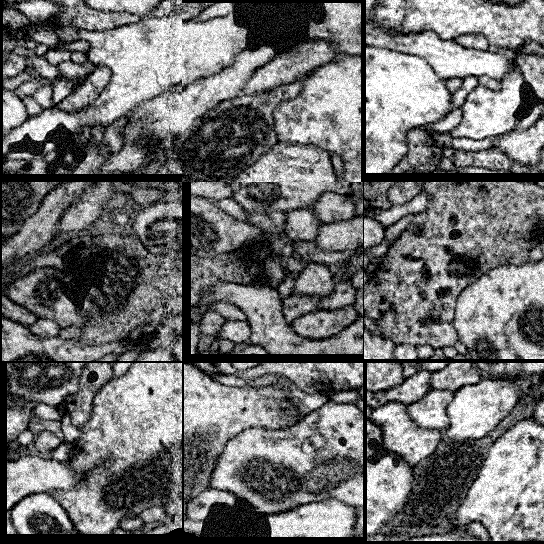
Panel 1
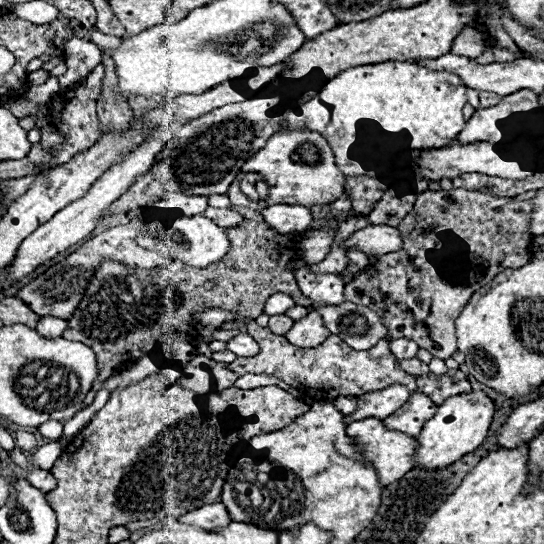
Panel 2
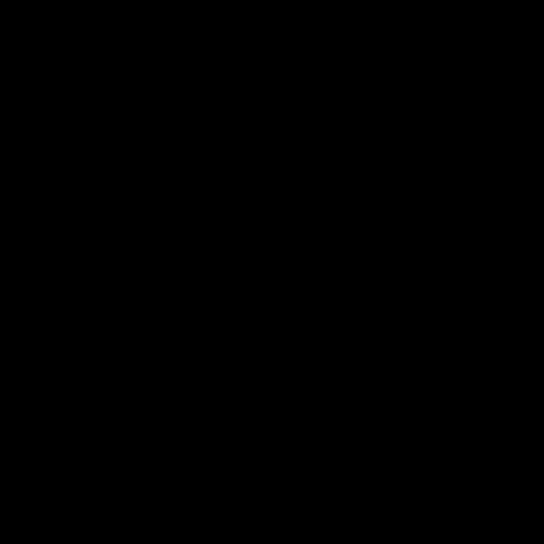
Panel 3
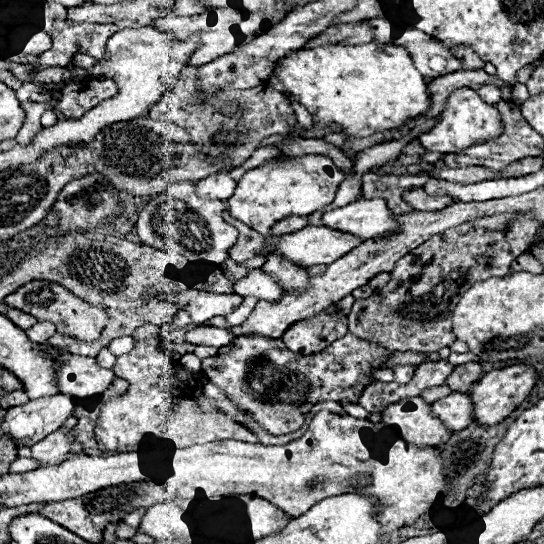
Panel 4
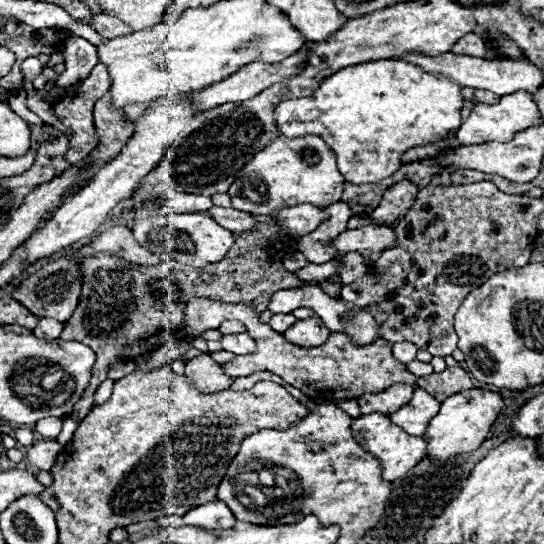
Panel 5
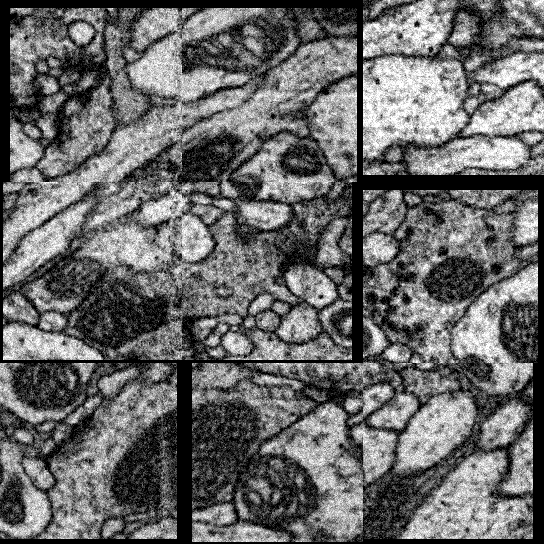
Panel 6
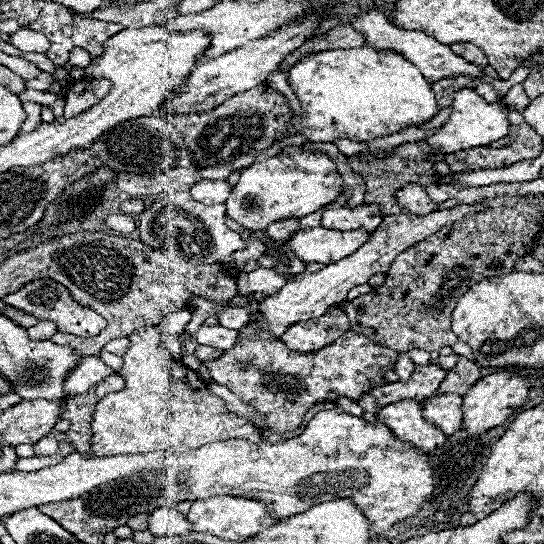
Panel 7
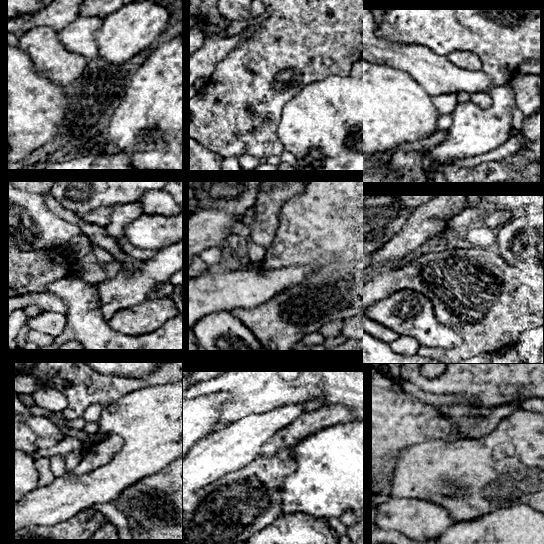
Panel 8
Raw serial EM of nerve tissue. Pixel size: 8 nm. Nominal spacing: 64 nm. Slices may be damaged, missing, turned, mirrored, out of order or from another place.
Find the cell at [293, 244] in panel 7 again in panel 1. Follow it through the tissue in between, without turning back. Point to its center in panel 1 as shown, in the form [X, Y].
[340, 236]

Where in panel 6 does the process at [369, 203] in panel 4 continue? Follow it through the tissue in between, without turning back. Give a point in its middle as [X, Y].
[260, 217]

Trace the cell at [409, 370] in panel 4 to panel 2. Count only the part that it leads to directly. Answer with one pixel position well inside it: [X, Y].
[402, 349]

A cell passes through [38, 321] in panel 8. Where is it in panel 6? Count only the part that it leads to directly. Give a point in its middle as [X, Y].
[235, 344]

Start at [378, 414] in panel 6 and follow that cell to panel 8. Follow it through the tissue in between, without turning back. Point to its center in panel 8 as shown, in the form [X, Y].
[80, 37]

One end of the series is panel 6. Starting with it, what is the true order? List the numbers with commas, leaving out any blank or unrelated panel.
6, 2, 5, 1, 8, 7, 4

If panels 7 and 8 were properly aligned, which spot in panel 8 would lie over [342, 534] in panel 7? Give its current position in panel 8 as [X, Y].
[532, 535]

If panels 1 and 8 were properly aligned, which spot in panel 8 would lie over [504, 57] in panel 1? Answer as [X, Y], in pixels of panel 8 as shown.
[496, 75]

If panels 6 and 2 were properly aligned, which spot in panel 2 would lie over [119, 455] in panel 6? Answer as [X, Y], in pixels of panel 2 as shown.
[124, 461]

